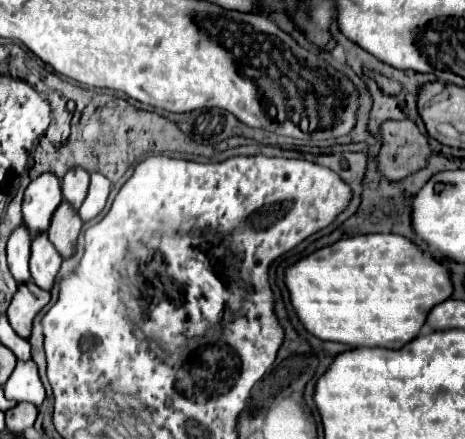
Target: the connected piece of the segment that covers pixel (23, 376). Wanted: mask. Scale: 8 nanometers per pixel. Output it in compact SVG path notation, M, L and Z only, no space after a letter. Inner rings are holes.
M18 361L14 373L10 375L10 379L4 383L4 395L8 399L14 401L28 401L34 403L36 407L42 405L46 393L44 393L44 385L38 377L38 369L36 363L30 361Z

